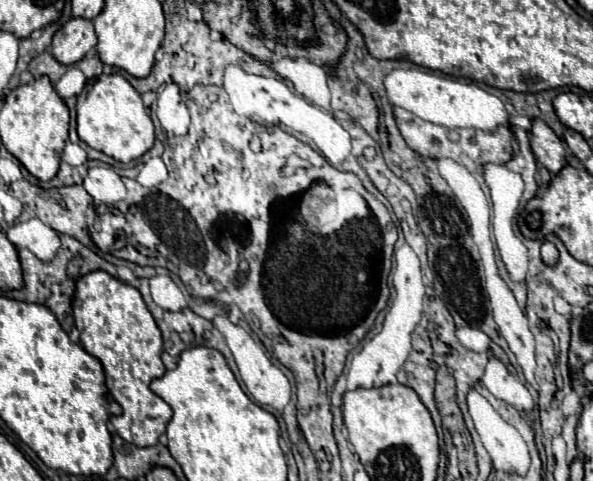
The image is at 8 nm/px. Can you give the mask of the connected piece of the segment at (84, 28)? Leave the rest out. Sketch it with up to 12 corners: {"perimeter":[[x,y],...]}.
{"perimeter":[[69,19],[53,35],[61,65],[81,61],[97,45],[93,21]]}

